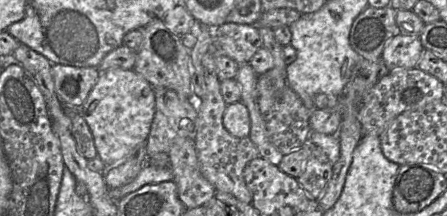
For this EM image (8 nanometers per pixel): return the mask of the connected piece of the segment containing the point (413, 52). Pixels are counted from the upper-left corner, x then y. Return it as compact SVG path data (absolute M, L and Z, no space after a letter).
M398 34L386 44L382 61L389 69L415 68L424 50L419 36Z

